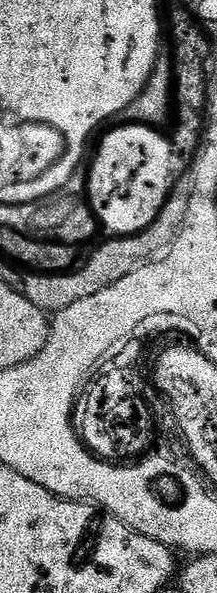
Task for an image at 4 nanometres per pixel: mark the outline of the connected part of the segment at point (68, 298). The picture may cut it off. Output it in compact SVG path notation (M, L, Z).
M185 176L172 185L167 202L161 208L159 215L144 230L138 234L111 236L104 246L99 246L87 258L83 267L72 269L65 274L44 274L31 272L24 277L21 293L37 308L45 312L58 312L69 308L69 304L77 304L77 300L86 300L105 288L117 284L117 280L125 280L129 272L137 272L149 264L157 264L169 256L173 244L177 240L189 207L189 196L193 192L193 177Z

